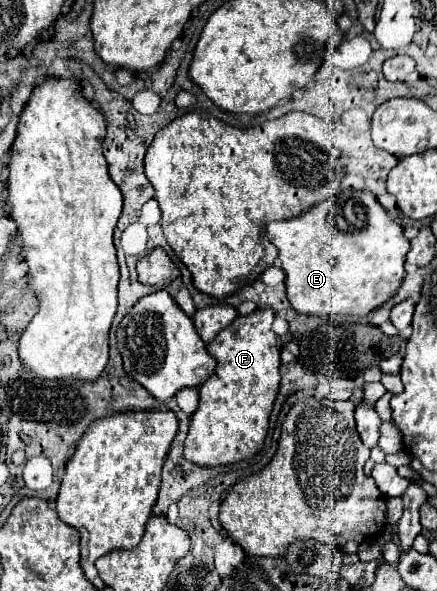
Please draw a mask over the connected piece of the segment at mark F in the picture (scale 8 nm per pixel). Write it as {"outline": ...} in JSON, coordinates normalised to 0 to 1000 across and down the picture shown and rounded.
{"outline":[[[590,521],[568,535],[545,535],[522,555],[499,562],[494,572],[471,585],[481,602],[490,602],[499,613],[490,629],[494,640],[476,640],[453,657],[458,684],[439,704],[435,731],[421,748],[426,778],[453,788],[499,788],[499,785],[531,785],[572,775],[595,761],[609,741],[613,707],[641,650],[641,585],[636,585],[636,569],[622,562],[622,545],[627,545],[627,525]]]}

